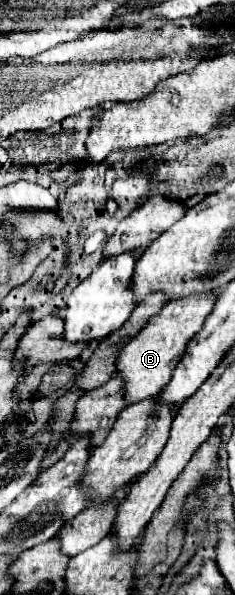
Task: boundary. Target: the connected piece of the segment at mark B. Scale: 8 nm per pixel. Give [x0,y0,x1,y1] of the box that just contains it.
[116,293,218,405]

